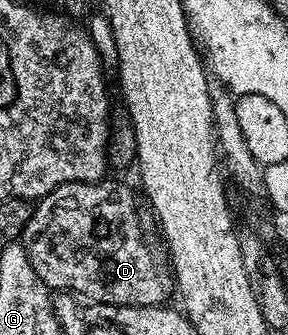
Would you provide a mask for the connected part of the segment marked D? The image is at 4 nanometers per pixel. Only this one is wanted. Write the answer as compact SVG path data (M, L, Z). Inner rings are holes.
M66 182L38 199L21 239L33 264L33 272L41 276L55 292L74 292L105 306L158 306L164 301L169 274L159 267L149 243L143 239L135 194L119 182Z

